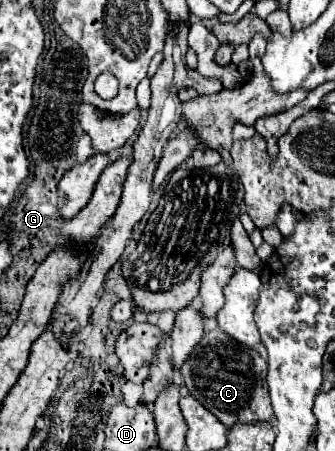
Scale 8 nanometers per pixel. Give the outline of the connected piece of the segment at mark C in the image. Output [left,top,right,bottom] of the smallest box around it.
[180,327,274,427]

